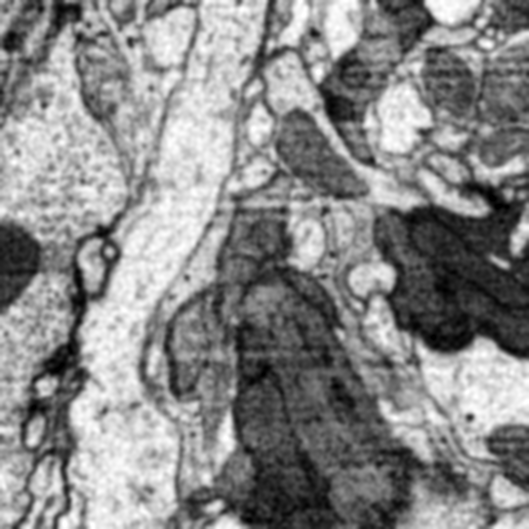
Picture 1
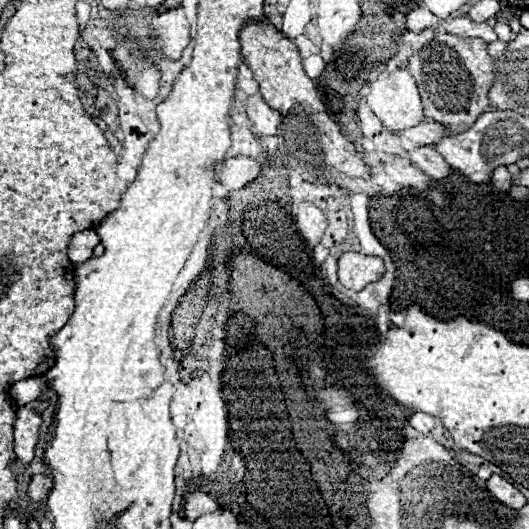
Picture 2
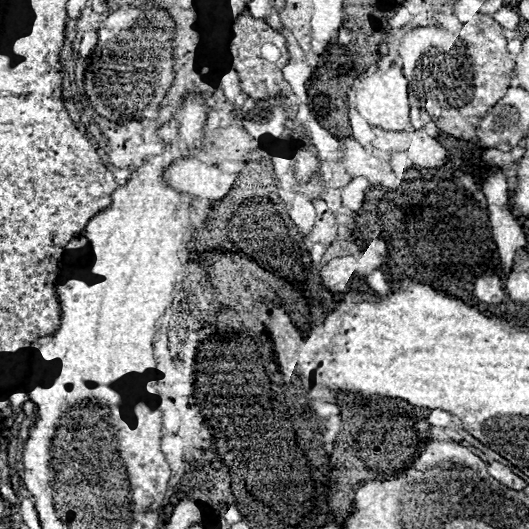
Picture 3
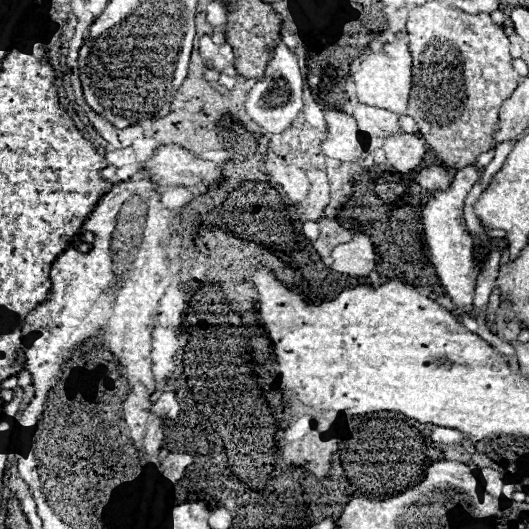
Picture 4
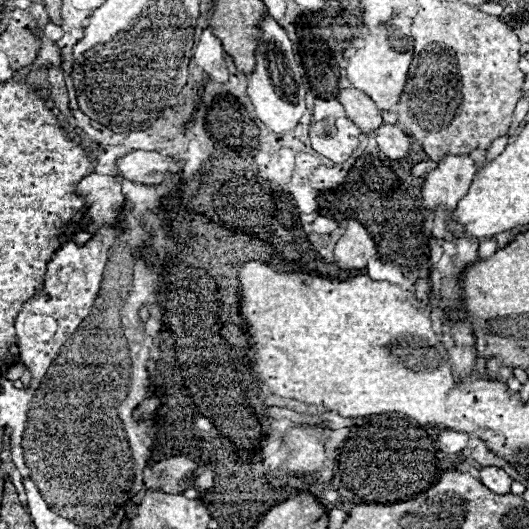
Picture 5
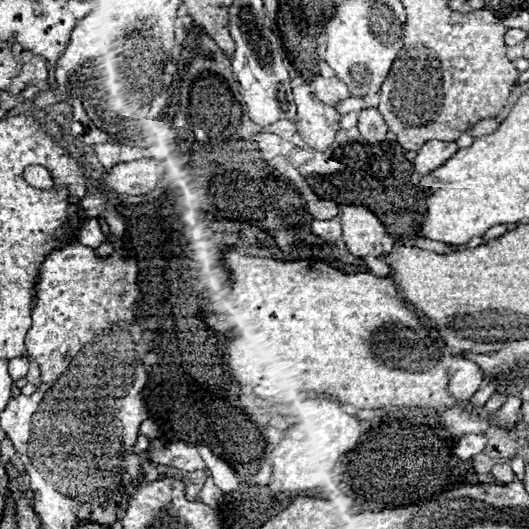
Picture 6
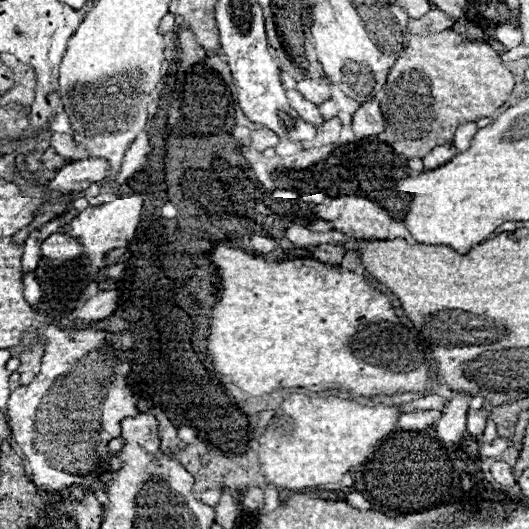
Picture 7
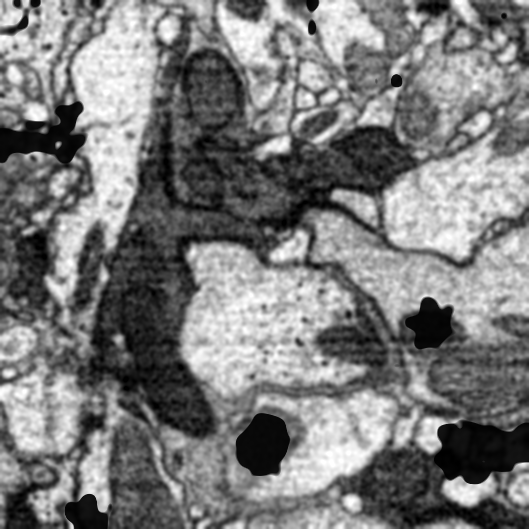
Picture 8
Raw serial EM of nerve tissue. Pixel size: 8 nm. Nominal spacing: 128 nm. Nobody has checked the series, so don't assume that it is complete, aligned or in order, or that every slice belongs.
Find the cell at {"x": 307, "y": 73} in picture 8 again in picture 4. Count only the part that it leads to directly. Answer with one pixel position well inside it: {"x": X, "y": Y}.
{"x": 374, "y": 123}

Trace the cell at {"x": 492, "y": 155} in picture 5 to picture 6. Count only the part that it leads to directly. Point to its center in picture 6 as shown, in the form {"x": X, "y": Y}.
{"x": 487, "y": 127}

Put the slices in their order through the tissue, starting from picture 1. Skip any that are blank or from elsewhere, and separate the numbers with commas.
1, 2, 3, 4, 5, 6, 7, 8

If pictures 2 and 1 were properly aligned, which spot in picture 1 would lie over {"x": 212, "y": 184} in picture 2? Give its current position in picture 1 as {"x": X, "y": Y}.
{"x": 212, "y": 184}

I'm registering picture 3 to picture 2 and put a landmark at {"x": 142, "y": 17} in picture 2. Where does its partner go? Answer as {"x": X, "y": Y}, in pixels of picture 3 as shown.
{"x": 137, "y": 27}

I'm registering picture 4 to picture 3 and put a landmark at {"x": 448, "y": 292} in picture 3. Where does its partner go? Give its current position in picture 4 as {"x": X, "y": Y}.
{"x": 443, "y": 302}

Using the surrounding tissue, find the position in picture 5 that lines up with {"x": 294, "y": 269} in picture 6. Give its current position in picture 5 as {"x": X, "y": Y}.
{"x": 286, "y": 272}

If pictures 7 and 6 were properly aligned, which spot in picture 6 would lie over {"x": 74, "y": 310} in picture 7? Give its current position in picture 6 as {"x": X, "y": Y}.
{"x": 73, "y": 318}

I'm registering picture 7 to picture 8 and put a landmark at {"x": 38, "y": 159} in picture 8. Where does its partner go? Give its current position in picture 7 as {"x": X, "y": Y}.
{"x": 25, "y": 160}

